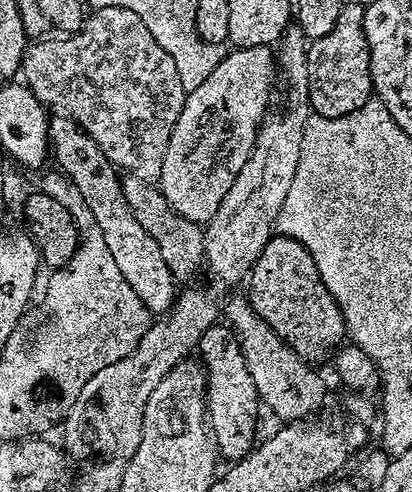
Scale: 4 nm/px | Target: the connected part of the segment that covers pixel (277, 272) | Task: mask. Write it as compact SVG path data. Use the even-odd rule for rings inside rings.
M272 236L262 248L260 258L250 271L254 312L284 339L301 359L309 360L319 352L320 346L339 347L346 338L344 317L330 292L322 284L314 260L302 244L293 238Z

